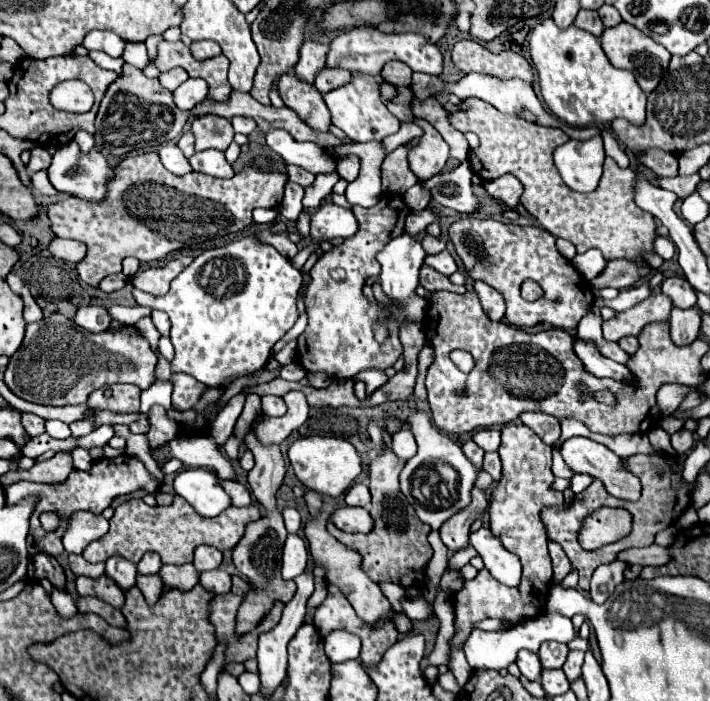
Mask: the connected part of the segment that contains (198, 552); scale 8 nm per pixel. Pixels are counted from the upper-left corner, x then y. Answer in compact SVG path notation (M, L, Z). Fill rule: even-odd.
M199 545L195 549L195 559L193 559L195 569L201 571L209 571L209 569L217 569L221 565L221 551L211 547L211 545Z

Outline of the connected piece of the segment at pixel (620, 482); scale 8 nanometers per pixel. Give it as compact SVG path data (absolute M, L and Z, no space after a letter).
M571 437L571 439L567 439L561 445L561 455L563 455L565 463L575 473L587 473L587 475L593 475L595 479L599 479L609 495L619 497L619 499L627 499L627 501L637 501L641 497L641 483L639 483L639 479L627 469L625 461L621 457L617 457L605 445L601 445L601 443L593 441L593 439L587 439L587 437Z

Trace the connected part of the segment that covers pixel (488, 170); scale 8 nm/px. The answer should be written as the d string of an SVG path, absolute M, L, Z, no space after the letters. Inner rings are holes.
M465 99L459 105L445 105L449 121L459 131L473 131L479 137L479 147L471 149L469 165L483 181L497 179L505 173L515 175L523 183L523 195L519 203L539 221L539 225L553 237L571 241L577 253L599 249L607 261L627 257L631 261L643 261L643 251L653 253L655 217L635 205L633 195L633 171L621 169L613 159L605 159L605 171L599 187L593 193L577 193L569 189L559 177L553 151L567 143L569 137L557 127L537 127L523 119L505 115L493 105L479 99Z

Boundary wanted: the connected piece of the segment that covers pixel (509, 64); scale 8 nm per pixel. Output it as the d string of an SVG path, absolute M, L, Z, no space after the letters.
M463 39L455 43L453 47L453 63L463 71L463 73L487 73L495 75L501 79L511 79L511 77L521 77L531 83L533 79L533 67L527 63L525 57L519 53L503 51L499 55L493 55L485 47L481 47L473 39Z

